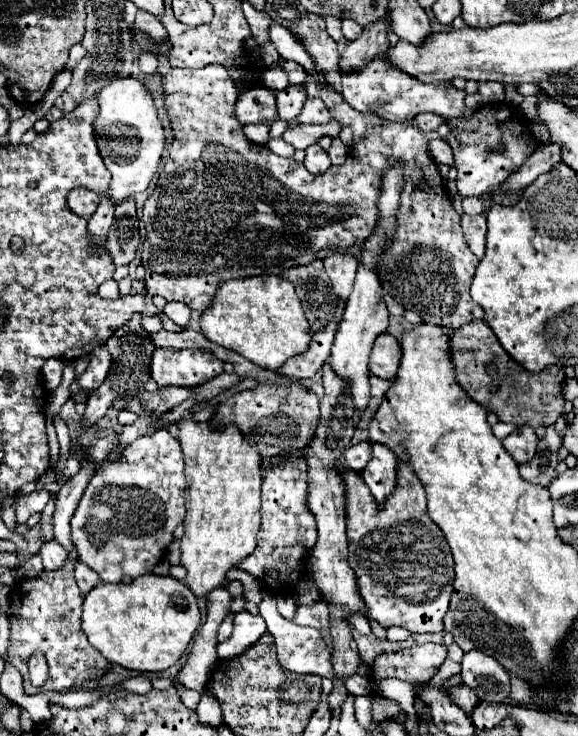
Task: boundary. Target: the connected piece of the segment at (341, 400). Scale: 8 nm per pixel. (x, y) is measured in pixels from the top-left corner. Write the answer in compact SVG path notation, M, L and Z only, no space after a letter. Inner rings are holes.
M329 363L323 365L323 387L325 387L325 397L321 399L321 417L319 417L319 425L315 431L315 439L311 441L311 445L307 447L307 465L309 465L309 509L317 519L317 543L309 555L309 565L311 565L311 573L315 579L315 585L319 587L319 591L323 593L325 601L329 603L329 613L333 619L331 625L331 635L333 635L333 673L335 673L335 681L333 681L333 691L329 693L327 701L329 701L329 709L333 711L335 707L341 707L347 699L347 687L345 687L345 679L355 675L359 665L361 665L361 657L357 651L357 645L351 637L351 631L347 627L345 615L347 613L363 613L365 605L363 599L357 591L357 583L355 583L355 573L347 563L347 533L345 533L345 499L343 499L343 483L341 479L335 475L335 467L337 467L337 459L341 457L341 453L351 445L351 437L355 431L355 423L353 419L353 399L351 399L351 383L339 375L335 375L333 367L329 367Z

